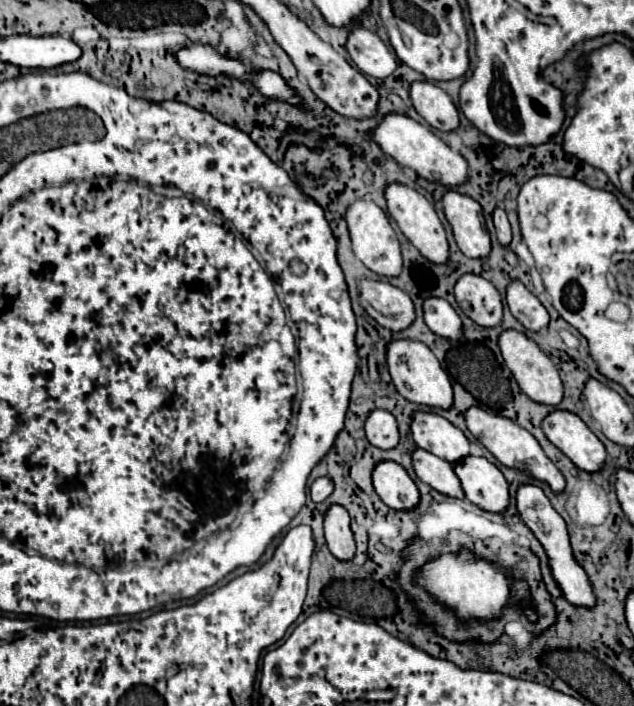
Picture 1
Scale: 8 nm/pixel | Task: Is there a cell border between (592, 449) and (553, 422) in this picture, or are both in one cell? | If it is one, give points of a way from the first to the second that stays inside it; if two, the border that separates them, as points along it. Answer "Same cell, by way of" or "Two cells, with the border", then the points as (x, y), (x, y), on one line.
Same cell, by way of (567, 437)

